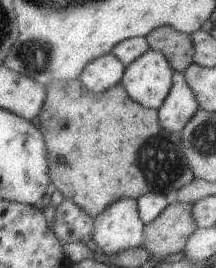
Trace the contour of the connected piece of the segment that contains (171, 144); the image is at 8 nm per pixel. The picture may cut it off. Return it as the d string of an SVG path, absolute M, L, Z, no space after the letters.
M78 78L72 81L56 81L52 85L47 87L47 99L42 113L40 113L39 121L41 126L41 131L44 133L44 139L48 141L48 157L50 157L50 174L52 177L52 184L56 187L58 191L62 193L65 199L70 199L74 201L79 207L86 210L91 216L96 218L103 213L104 209L108 209L108 205L116 203L120 199L132 198L140 199L146 193L164 193L168 197L170 203L178 199L178 194L180 189L183 189L192 183L196 179L196 173L192 171L190 166L190 161L184 148L184 143L182 142L182 131L170 133L162 126L162 121L160 121L160 113L158 109L146 108L139 102L134 101L132 97L128 94L126 87L123 83L104 91L103 93L93 93L91 90L86 88L86 85Z

